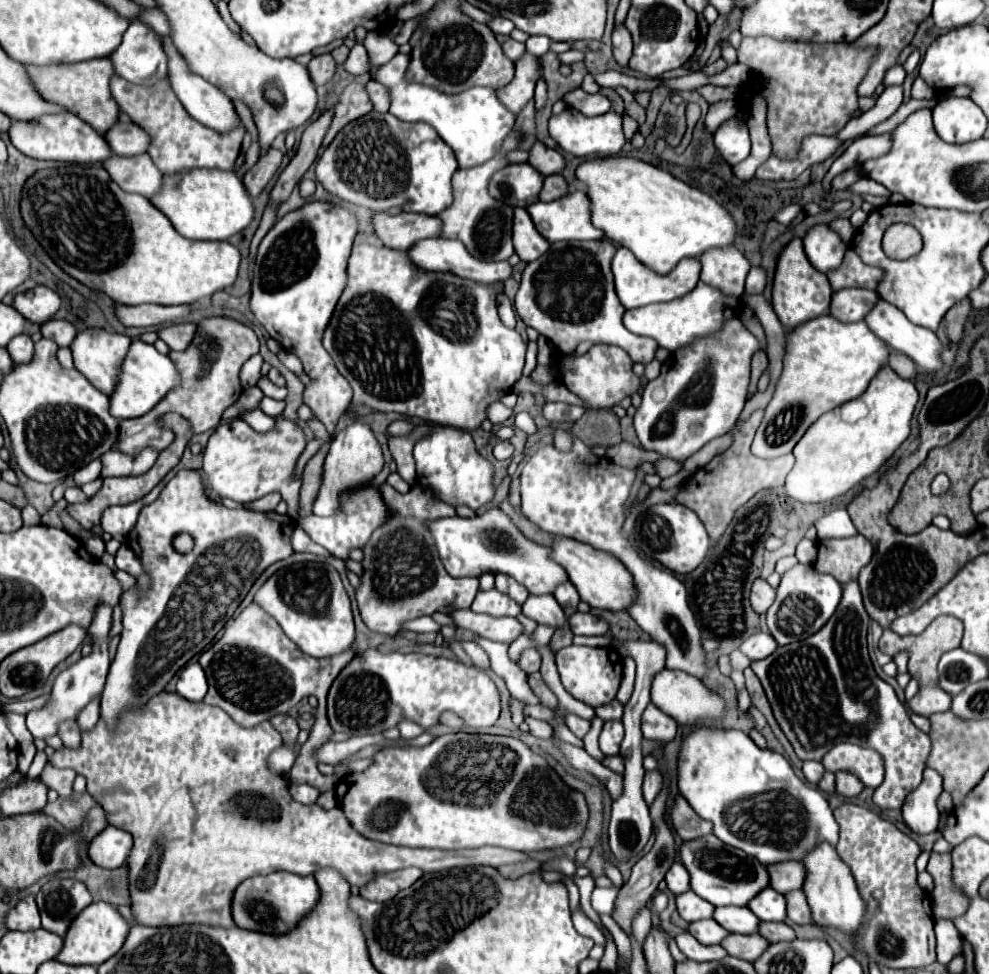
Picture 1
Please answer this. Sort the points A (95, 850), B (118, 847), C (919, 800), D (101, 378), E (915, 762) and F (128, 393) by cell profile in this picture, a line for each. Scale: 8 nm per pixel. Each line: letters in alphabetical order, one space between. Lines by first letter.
A B
C
D
E
F

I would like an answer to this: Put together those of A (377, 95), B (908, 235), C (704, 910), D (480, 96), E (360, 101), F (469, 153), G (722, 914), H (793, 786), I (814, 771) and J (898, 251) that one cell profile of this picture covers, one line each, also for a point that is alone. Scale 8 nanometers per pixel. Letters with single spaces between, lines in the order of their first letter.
A
B J
C
D F
E
G
H
I

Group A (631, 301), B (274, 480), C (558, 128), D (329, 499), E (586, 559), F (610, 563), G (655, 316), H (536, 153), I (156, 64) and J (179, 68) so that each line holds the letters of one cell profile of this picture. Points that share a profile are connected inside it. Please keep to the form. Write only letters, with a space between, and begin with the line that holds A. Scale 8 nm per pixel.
A
B
C
D
E F
G
H
I
J

